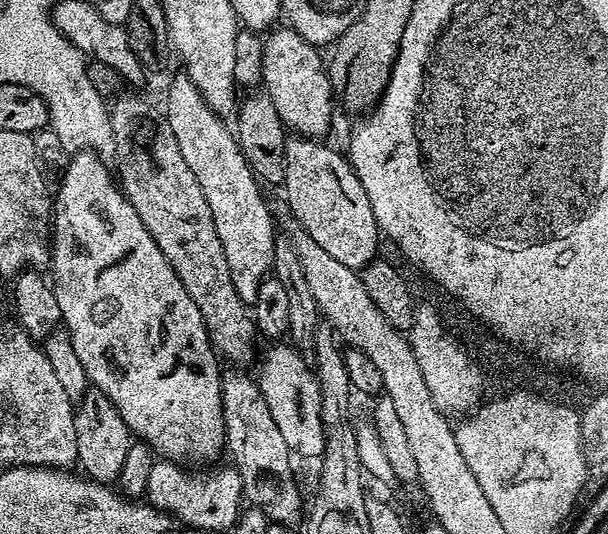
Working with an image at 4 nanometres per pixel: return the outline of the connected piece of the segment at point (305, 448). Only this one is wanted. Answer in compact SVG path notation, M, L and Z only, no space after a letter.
M284 342L273 343L273 348L265 350L264 357L260 360L258 383L289 453L297 457L319 458L324 452L320 383L316 380L316 373L310 367L309 361L291 343L282 343Z

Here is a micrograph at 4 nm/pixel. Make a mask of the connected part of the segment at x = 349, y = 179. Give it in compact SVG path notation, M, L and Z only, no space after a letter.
M299 134L289 137L285 146L285 176L282 183L282 190L284 190L286 194L286 202L291 210L291 212L289 212L291 217L296 219L296 221L302 225L306 232L310 234L312 239L314 239L314 242L316 242L318 246L321 246L322 250L326 251L326 254L333 255L334 258L338 259L338 262L341 262L344 266L350 266L351 269L356 271L363 269L362 266L366 265L373 258L373 256L375 259L375 256L379 251L377 222L374 218L373 210L370 209L370 200L366 197L366 190L362 186L361 180L357 178L355 168L352 167L349 159L342 152L340 154L332 147L324 145L323 141L316 138L303 137Z

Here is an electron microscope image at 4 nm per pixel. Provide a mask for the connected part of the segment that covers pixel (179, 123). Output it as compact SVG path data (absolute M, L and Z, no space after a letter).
M186 74L179 75L168 84L166 119L174 134L174 142L178 142L178 150L182 150L182 158L186 158L186 166L194 170L194 178L198 178L198 186L202 186L202 194L206 194L206 203L210 206L210 214L218 230L218 242L222 242L222 254L226 254L226 266L230 266L230 282L234 282L234 290L238 290L240 301L245 306L252 306L260 284L273 271L278 224L272 221L272 214L258 188L258 176L243 156L233 129L229 125L227 128L224 125L227 123L205 102L192 79Z

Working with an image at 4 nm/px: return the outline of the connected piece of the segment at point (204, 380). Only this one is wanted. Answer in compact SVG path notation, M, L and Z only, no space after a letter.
M77 152L72 160L64 168L64 177L60 180L60 189L54 192L54 215L52 218L52 243L50 245L50 269L52 268L51 283L56 290L58 298L58 310L63 327L67 328L70 338L74 342L74 350L78 354L78 362L82 362L82 370L86 370L88 383L95 391L106 394L110 402L122 414L126 426L131 430L137 441L143 442L152 449L157 457L173 462L179 462L185 466L204 466L216 460L225 451L224 442L224 415L222 414L222 379L221 361L218 353L212 347L206 326L202 322L202 314L196 306L190 294L186 294L186 288L174 274L174 268L170 262L166 262L166 256L162 250L158 250L158 242L150 238L150 232L146 226L142 226L142 218L138 218L138 210L130 206L130 202L120 191L119 183L114 182L113 173L103 159L95 152Z

